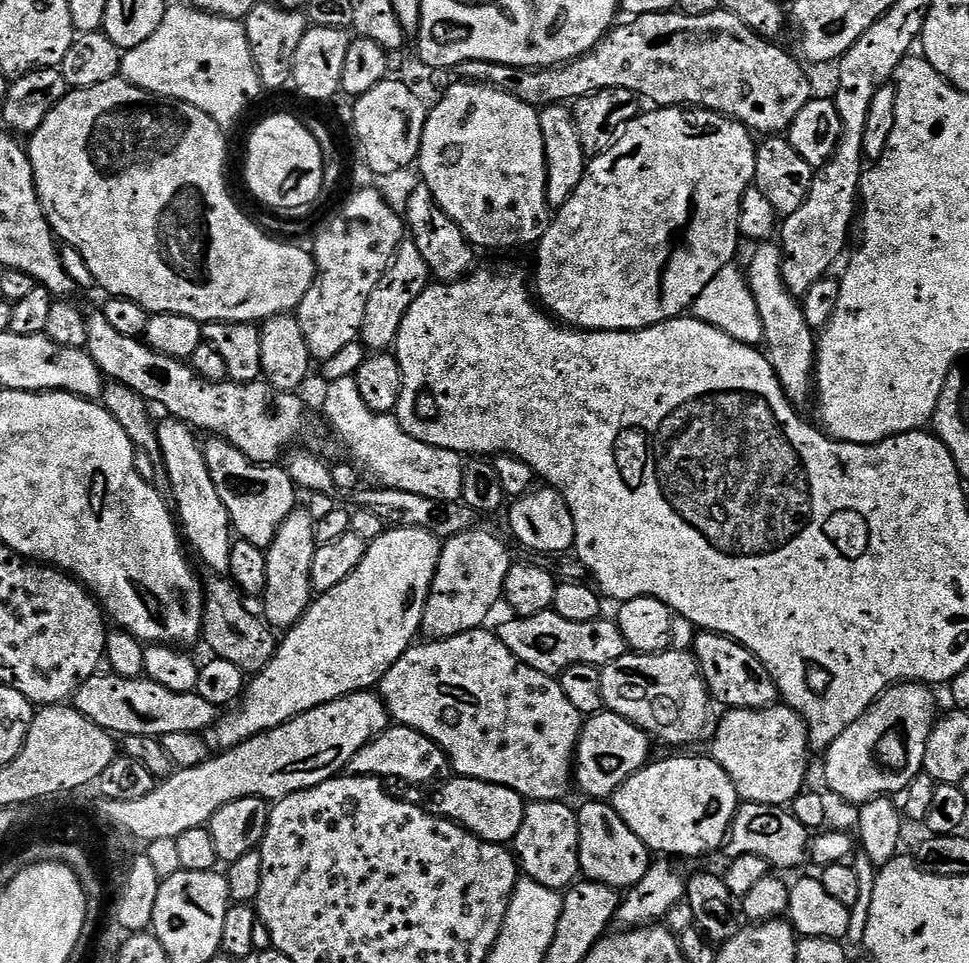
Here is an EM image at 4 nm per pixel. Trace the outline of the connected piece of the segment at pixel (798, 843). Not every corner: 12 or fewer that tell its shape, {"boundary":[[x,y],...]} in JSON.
{"boundary":[[741,803],[729,857],[773,869],[810,856],[810,829],[784,806]]}

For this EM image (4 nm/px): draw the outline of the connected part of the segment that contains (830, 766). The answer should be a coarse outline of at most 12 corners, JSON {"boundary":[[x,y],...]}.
{"boundary":[[893,684],[823,753],[859,806],[921,775],[931,687]]}

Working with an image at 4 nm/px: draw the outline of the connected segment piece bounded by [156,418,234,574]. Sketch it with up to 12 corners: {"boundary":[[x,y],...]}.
{"boundary":[[189,425],[156,430],[174,512],[209,573],[227,573],[234,529]]}

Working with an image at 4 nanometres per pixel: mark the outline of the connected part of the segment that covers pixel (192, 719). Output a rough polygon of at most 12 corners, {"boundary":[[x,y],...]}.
{"boundary":[[90,677],[74,706],[117,737],[207,733],[217,705],[147,678]]}

